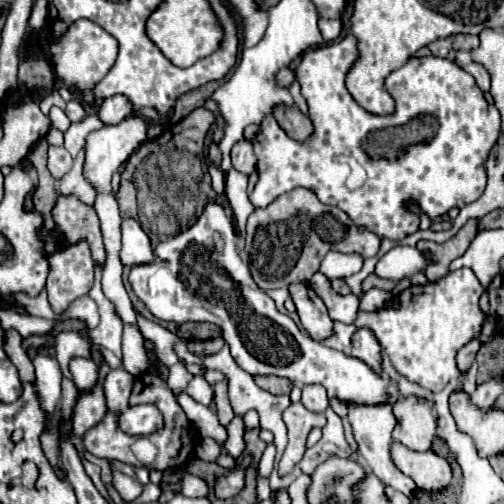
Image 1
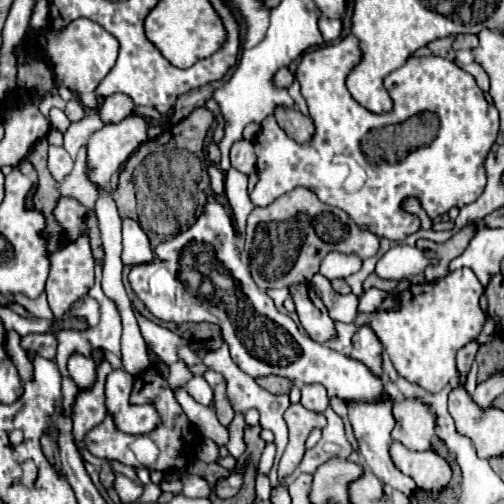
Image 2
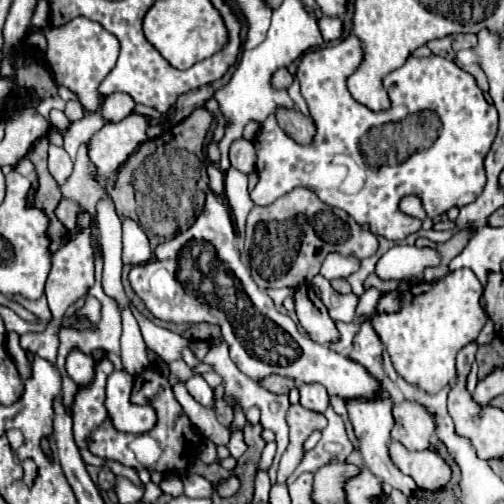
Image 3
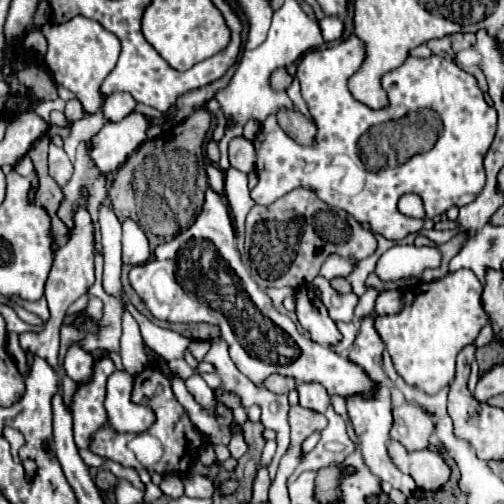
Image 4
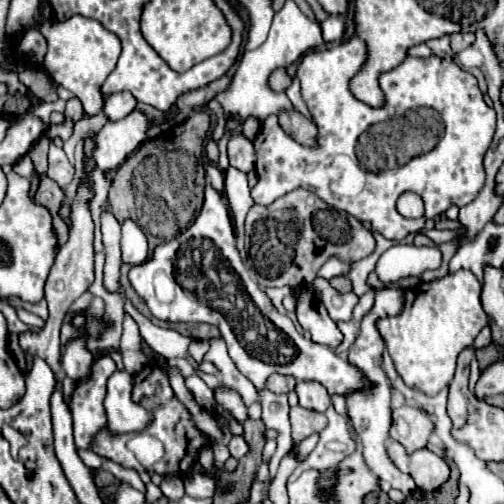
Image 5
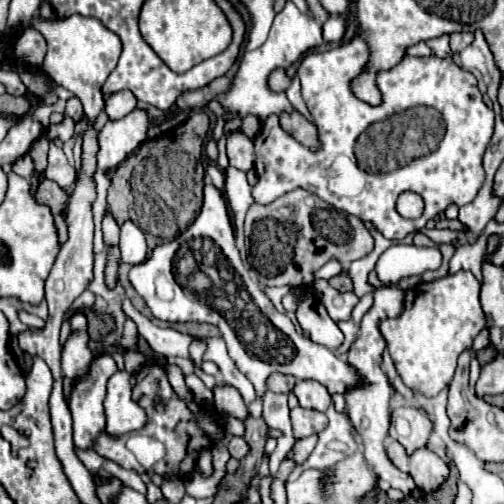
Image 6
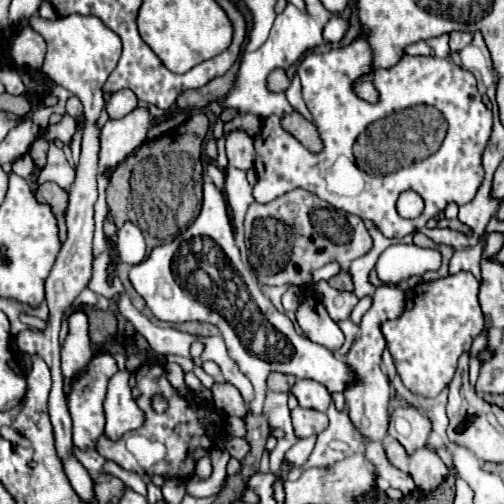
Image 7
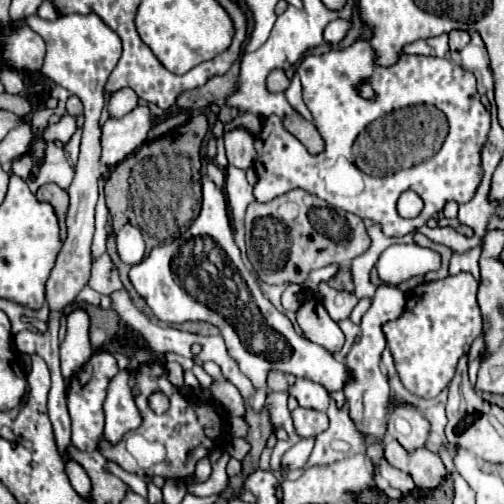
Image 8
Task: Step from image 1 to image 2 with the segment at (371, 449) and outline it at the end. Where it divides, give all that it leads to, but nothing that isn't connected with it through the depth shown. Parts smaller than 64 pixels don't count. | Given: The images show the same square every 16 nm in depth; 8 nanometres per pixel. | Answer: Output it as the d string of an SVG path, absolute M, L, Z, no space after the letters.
M384 400L384 404L348 404L348 418L352 422L356 440L358 440L358 450L366 462L366 466L384 482L390 484L392 488L404 492L406 496L410 496L416 490L416 484L410 476L404 476L394 462L390 460L388 454L388 446L392 442L390 432L394 428L394 416L392 416L392 404L388 404L388 400Z

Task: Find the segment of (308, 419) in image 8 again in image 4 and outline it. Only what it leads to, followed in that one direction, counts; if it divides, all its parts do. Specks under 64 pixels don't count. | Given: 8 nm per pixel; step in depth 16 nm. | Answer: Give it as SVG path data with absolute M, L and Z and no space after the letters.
M292 406L288 412L290 420L290 436L292 436L292 446L300 446L304 438L308 438L312 432L320 432L326 426L326 416L306 410L302 406Z

